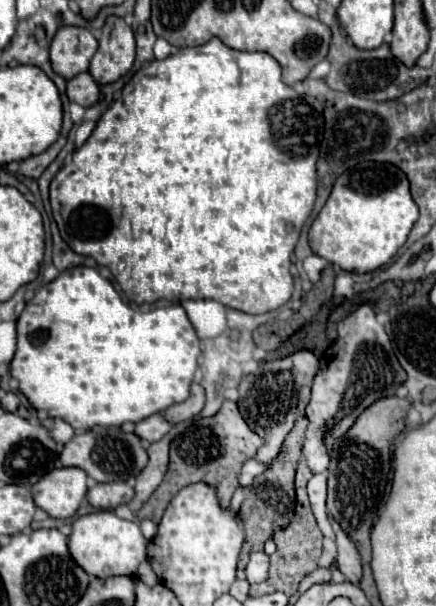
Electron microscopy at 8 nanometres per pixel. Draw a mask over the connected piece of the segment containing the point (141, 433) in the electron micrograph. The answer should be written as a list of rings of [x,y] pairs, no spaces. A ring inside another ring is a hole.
[[[160,413],[150,415],[148,419],[136,423],[136,429],[134,429],[134,433],[136,433],[142,441],[148,441],[148,443],[160,441],[168,431],[170,431],[170,425],[168,425],[168,421],[166,421]]]

